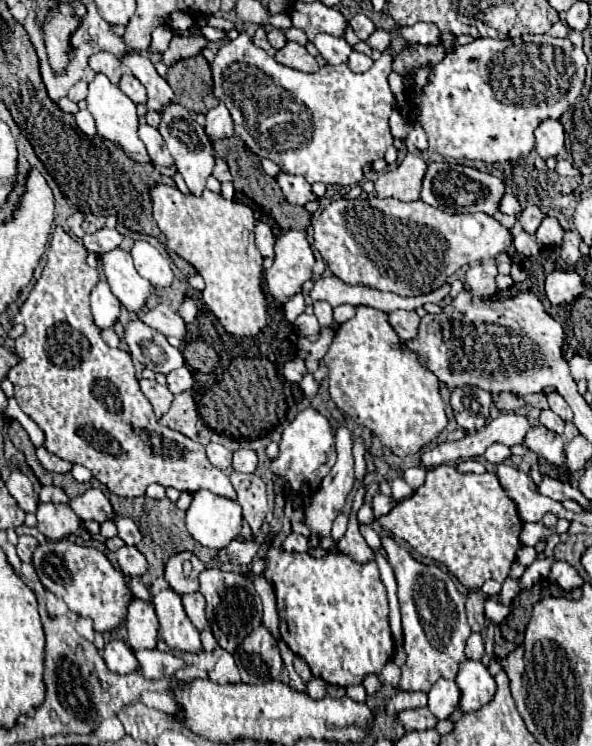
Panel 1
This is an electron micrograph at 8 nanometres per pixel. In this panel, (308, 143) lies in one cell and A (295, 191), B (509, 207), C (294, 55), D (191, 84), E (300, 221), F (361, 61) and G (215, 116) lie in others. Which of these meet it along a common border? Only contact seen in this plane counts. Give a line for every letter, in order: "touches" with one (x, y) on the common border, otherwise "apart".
A: touches (297, 174)
B: apart
C: touches (294, 68)
D: touches (213, 83)
E: touches (248, 146)
F: touches (358, 72)
G: touches (230, 115)

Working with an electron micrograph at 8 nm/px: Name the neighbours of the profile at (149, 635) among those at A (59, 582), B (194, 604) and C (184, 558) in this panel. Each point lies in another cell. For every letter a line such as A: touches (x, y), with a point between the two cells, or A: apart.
A: touches (127, 610)
B: apart
C: apart

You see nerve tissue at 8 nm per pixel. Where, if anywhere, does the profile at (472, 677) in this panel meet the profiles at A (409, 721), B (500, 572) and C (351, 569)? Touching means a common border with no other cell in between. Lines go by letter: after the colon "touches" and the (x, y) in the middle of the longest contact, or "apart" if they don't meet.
A: apart
B: apart
C: apart

